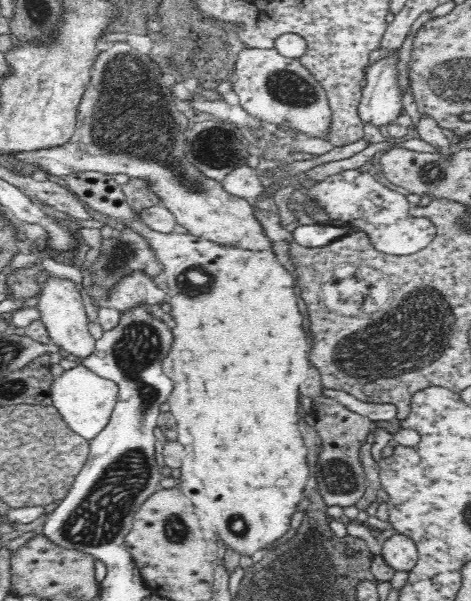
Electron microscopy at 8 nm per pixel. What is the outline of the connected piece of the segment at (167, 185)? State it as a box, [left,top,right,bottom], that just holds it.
[17,43,269,249]

